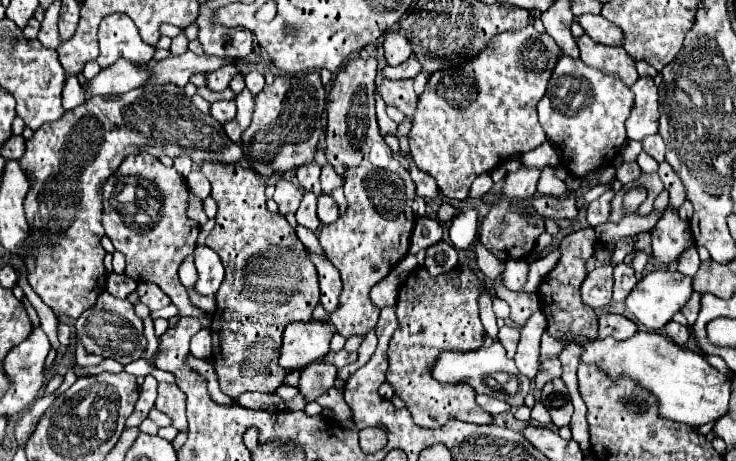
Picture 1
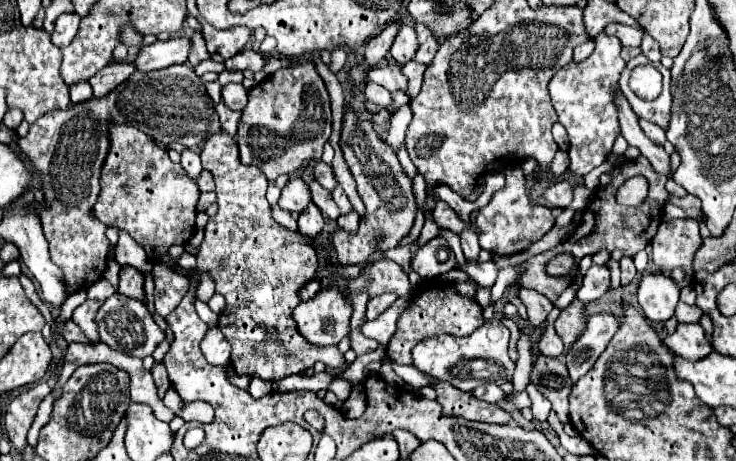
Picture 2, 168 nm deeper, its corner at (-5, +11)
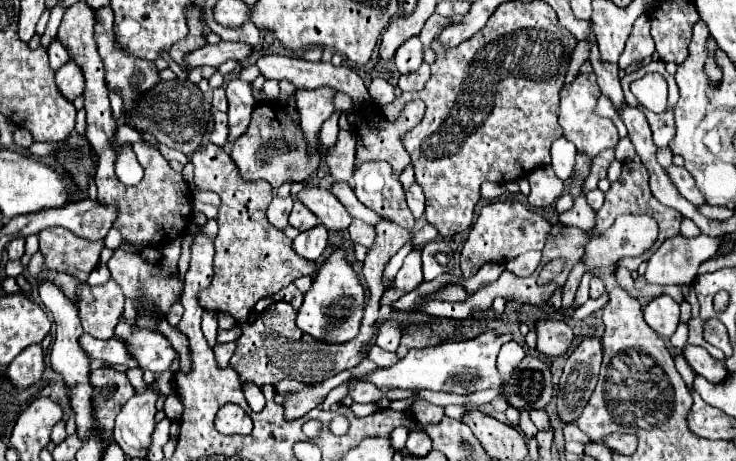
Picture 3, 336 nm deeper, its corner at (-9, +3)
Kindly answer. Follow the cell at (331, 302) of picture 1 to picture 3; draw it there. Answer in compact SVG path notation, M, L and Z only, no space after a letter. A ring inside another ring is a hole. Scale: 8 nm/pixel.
M274 195L272 203L268 205L268 211L266 211L268 213L268 219L270 219L270 223L274 227L278 227L278 229L288 227L288 215L292 211L292 203L294 203L294 199L290 195L288 197Z

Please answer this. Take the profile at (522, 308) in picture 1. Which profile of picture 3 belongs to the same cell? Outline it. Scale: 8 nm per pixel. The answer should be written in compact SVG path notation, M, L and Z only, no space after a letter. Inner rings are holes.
M540 321L536 325L536 333L538 333L538 351L548 355L548 357L560 357L564 353L568 353L574 333L572 329L564 323L564 321Z

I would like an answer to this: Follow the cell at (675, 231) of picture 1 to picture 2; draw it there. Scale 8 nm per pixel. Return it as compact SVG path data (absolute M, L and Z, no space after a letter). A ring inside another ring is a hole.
M670 219L666 223L660 223L654 241L652 241L652 261L658 269L664 273L670 273L674 267L684 267L686 273L690 273L690 265L694 259L694 253L698 251L698 245L702 245L700 233L698 233L698 221L696 219Z

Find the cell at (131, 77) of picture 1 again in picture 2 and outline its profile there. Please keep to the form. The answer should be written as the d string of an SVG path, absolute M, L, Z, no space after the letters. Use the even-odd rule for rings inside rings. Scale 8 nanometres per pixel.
M174 37L168 41L156 41L154 45L146 45L138 51L132 65L138 71L150 73L156 69L164 69L176 63L184 63L188 59L190 51L190 39L186 37Z

